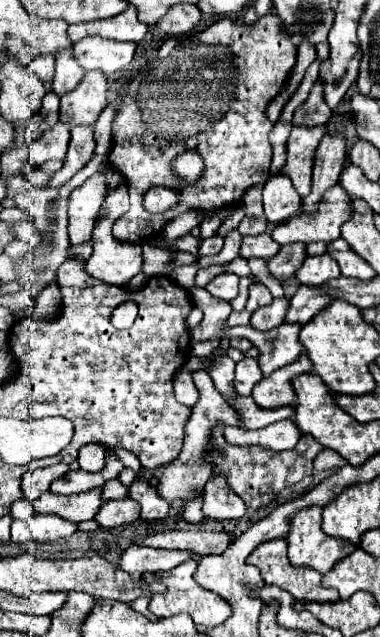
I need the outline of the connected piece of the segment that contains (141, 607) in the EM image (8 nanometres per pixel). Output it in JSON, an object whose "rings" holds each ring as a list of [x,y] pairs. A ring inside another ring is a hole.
{"rings":[[[139,597],[137,601],[133,601],[133,603],[131,603],[131,607],[133,607],[137,613],[145,615],[147,619],[151,619],[151,621],[157,621],[157,617],[155,617],[155,615],[149,611],[149,601],[151,601],[149,597]]]}

